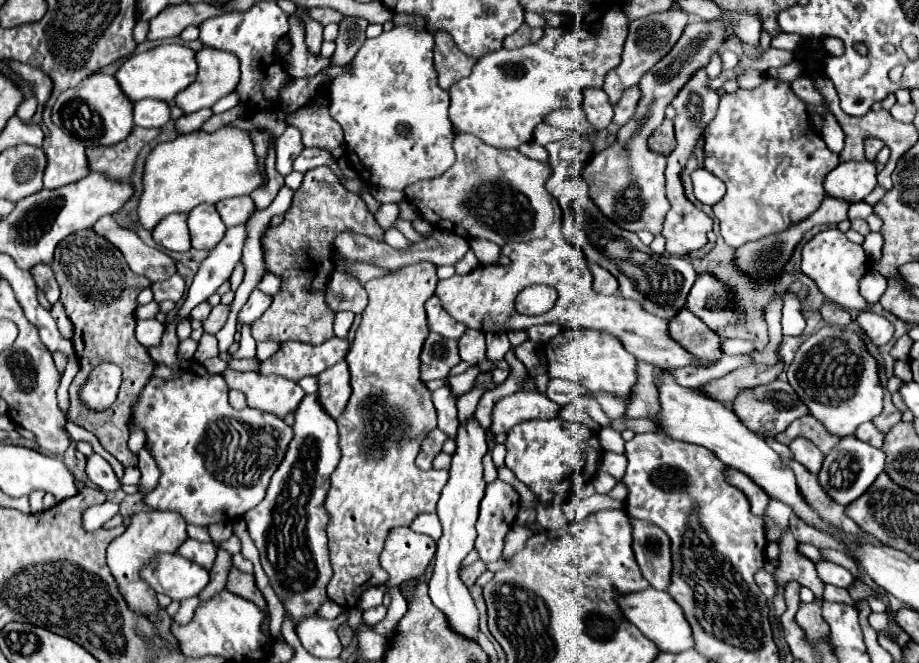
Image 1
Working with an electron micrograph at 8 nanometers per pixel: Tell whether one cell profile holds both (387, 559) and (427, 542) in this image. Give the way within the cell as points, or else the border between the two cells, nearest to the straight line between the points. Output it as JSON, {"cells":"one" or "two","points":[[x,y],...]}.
{"cells":"one","points":[[387,563],[406,562],[417,547]]}

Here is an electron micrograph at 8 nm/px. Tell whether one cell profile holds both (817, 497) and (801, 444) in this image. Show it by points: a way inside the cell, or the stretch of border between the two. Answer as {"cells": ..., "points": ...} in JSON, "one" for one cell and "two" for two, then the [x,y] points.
{"cells":"two","points":[[788,446],[792,450],[796,461],[799,461],[806,469],[809,469],[809,472],[819,474]]}

